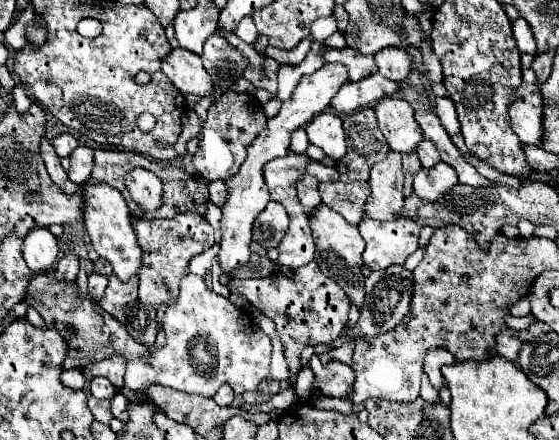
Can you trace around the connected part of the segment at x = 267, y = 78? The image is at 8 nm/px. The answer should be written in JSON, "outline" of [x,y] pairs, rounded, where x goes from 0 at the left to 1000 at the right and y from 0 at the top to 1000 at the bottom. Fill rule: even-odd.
{"outline":[[[401,75],[399,86],[408,91],[444,136],[444,155],[436,159],[435,173],[447,182],[458,200],[469,200],[483,209],[487,218],[496,214],[496,164],[501,155],[487,132],[470,132],[451,102],[433,95],[417,75]]]}

